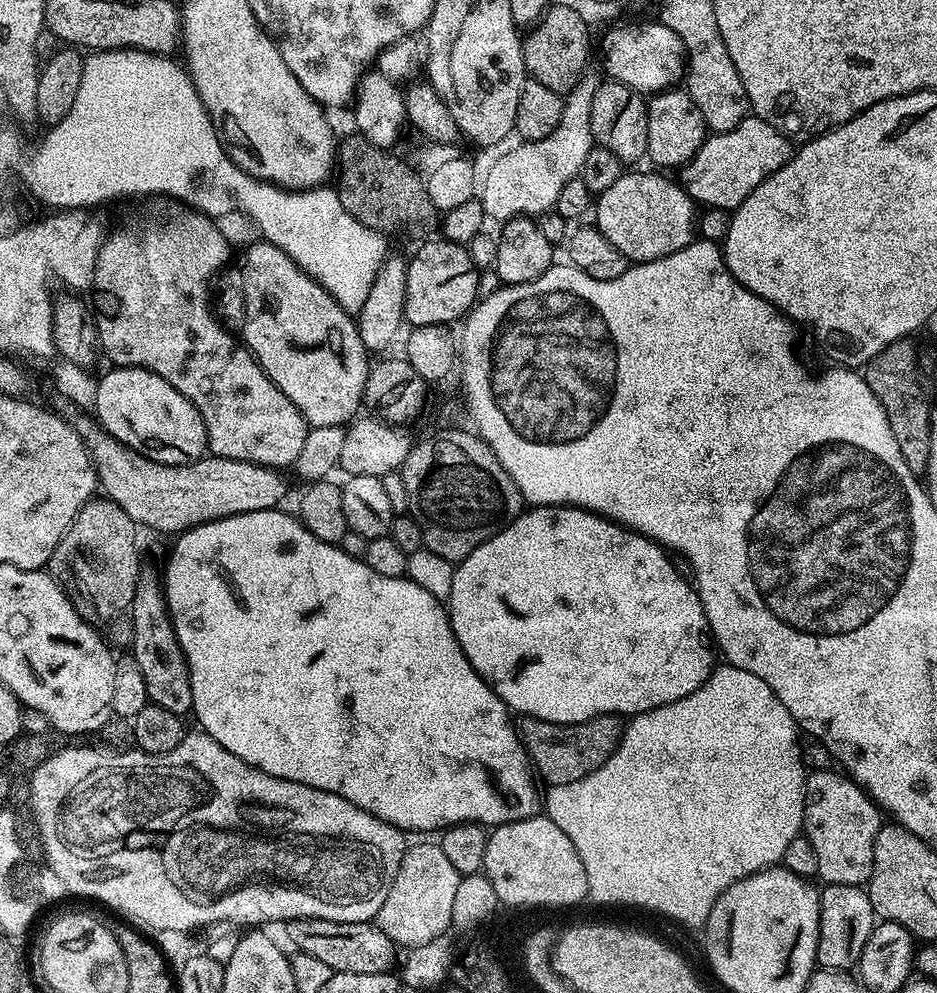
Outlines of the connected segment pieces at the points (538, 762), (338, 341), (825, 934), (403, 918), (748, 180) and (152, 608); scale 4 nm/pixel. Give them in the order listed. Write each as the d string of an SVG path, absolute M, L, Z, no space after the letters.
M615 714L595 716L577 724L546 722L526 716L519 721L518 731L539 779L543 783L545 780L545 785L551 786L578 782L578 778L586 778L586 774L598 770L598 766L602 766L602 762L606 762L606 758L614 754L620 739L624 737L625 727L625 721Z
M259 243L250 245L244 256L243 343L256 357L265 374L278 386L278 390L282 390L282 394L286 394L286 398L298 406L311 427L339 428L347 425L364 404L364 387L370 367L370 353L362 342L357 321L317 280L307 276L285 252L278 250L278 246Z
M824 884L820 888L820 933L816 962L822 968L852 970L860 963L860 955L876 927L878 917L867 891L861 885Z
M437 841L412 843L405 849L398 874L374 923L397 947L411 950L432 943L451 929L455 891L461 876L447 860Z
M749 114L734 130L709 135L692 161L684 165L678 180L697 205L735 210L767 176L786 166L793 154L789 137L760 116Z
M148 568L141 569L128 612L132 616L134 630L134 640L130 644L130 652L134 657L135 664L142 672L148 700L176 715L188 714L193 704L188 661L177 640L172 619L169 618L163 581L157 571L155 573Z

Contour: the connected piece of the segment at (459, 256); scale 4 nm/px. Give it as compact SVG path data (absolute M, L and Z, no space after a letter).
M428 238L407 261L406 298L404 299L404 319L412 328L447 324L463 321L477 303L480 292L478 267L472 261L469 249L463 243L447 238Z

